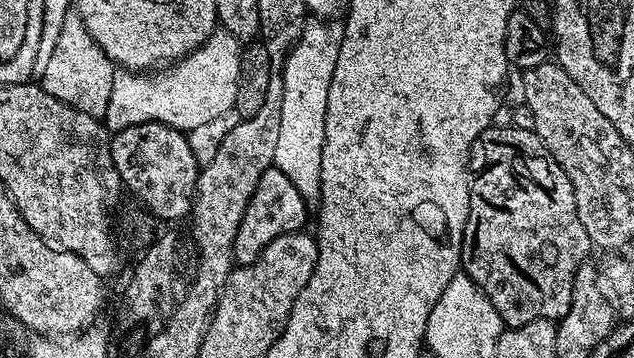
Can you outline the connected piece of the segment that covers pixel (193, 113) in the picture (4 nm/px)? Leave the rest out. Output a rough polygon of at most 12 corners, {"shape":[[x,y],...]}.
{"shape":[[241,45],[116,71],[105,124],[188,130],[234,109]]}

